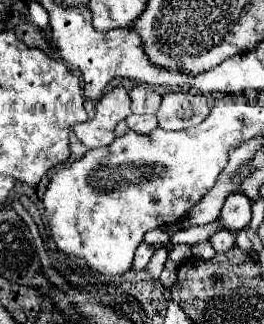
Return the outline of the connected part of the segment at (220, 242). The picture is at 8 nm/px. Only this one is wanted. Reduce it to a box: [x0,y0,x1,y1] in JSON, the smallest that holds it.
[211,231,235,253]

